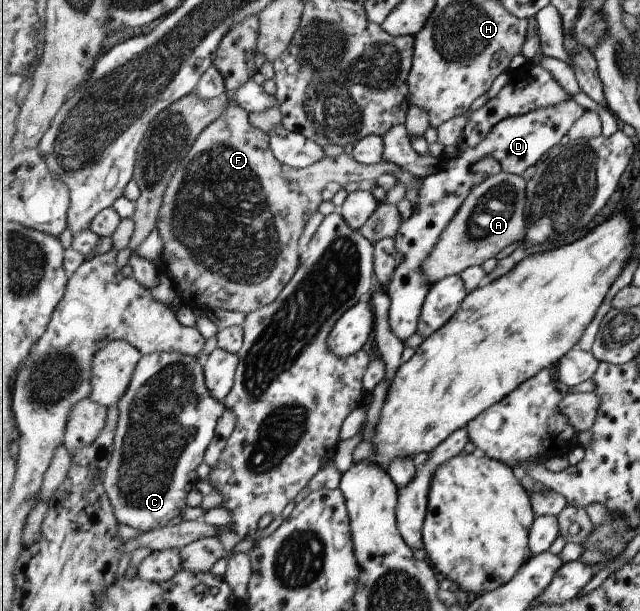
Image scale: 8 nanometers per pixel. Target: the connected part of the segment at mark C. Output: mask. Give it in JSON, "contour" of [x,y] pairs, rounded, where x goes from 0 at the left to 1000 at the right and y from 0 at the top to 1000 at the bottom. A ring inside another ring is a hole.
{"contour":[[[272,576],[236,578],[219,588],[205,632],[186,660],[180,735],[164,781],[169,813],[189,858],[228,872],[261,861],[286,841],[294,830],[294,807],[311,787],[309,764],[319,758],[319,745],[338,718],[338,692],[350,668],[352,660],[334,653],[325,637],[319,589]]]}

